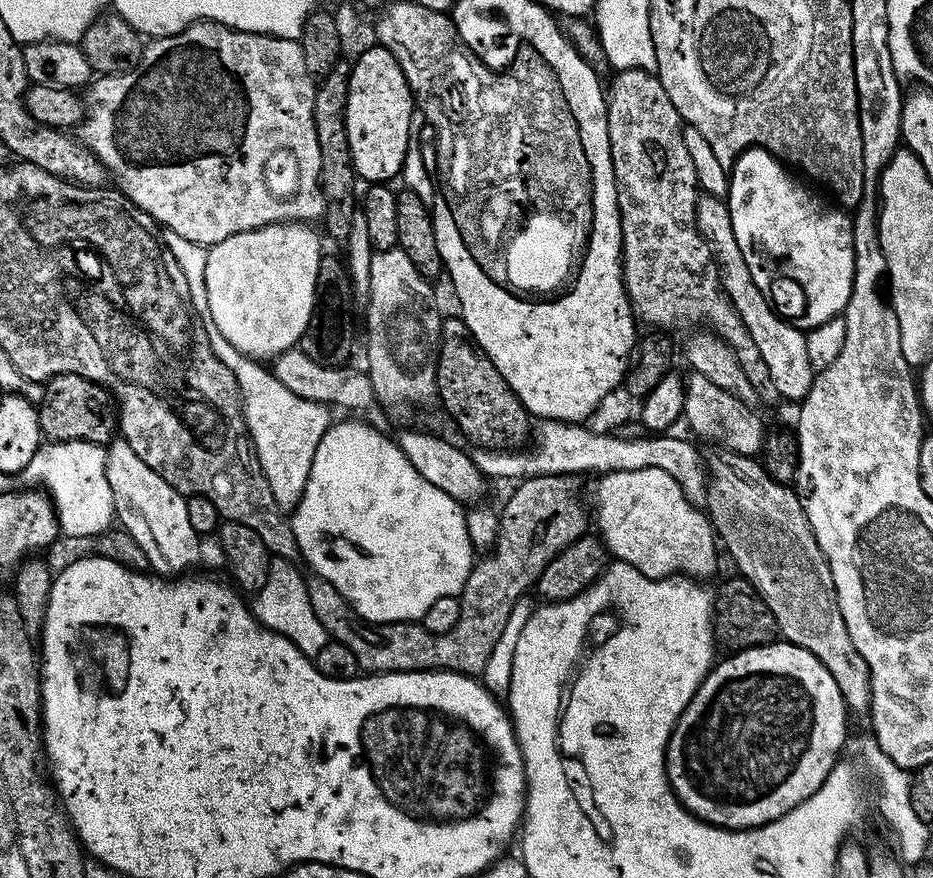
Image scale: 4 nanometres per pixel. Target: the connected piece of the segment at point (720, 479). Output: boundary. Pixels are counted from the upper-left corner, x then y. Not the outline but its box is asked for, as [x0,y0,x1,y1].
[706,450,872,713]

